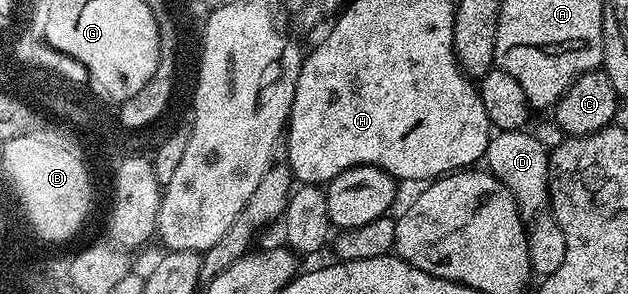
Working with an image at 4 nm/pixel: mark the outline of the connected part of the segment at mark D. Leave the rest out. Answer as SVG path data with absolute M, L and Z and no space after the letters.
M501 130L491 137L484 162L490 173L509 188L523 219L530 220L527 225L527 238L531 271L540 278L554 275L560 265L564 264L567 245L554 218L545 213L549 209L549 149L540 139L528 133L528 130Z

